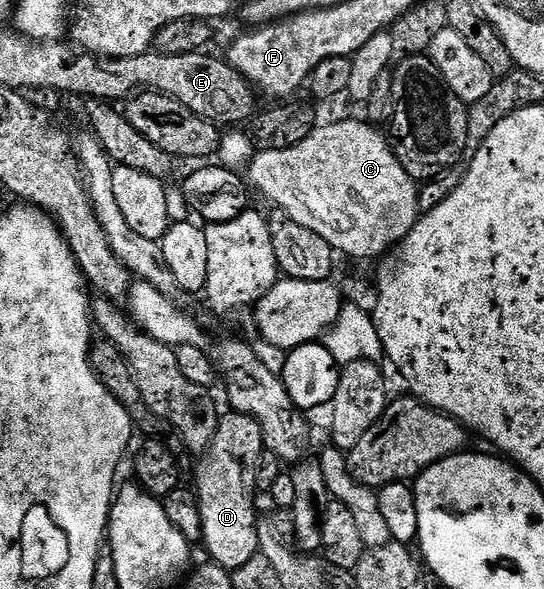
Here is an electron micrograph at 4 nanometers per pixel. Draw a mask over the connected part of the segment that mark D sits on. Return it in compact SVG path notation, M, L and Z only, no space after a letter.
M235 412L225 413L220 419L216 435L208 445L207 450L199 455L196 466L196 499L200 502L202 512L202 530L204 537L202 546L208 549L208 554L213 563L221 566L223 570L233 571L242 568L256 554L260 553L260 541L258 540L258 517L256 518L256 506L252 501L258 496L256 486L256 471L260 465L260 458L265 452L264 437L258 420L254 420L245 414Z

